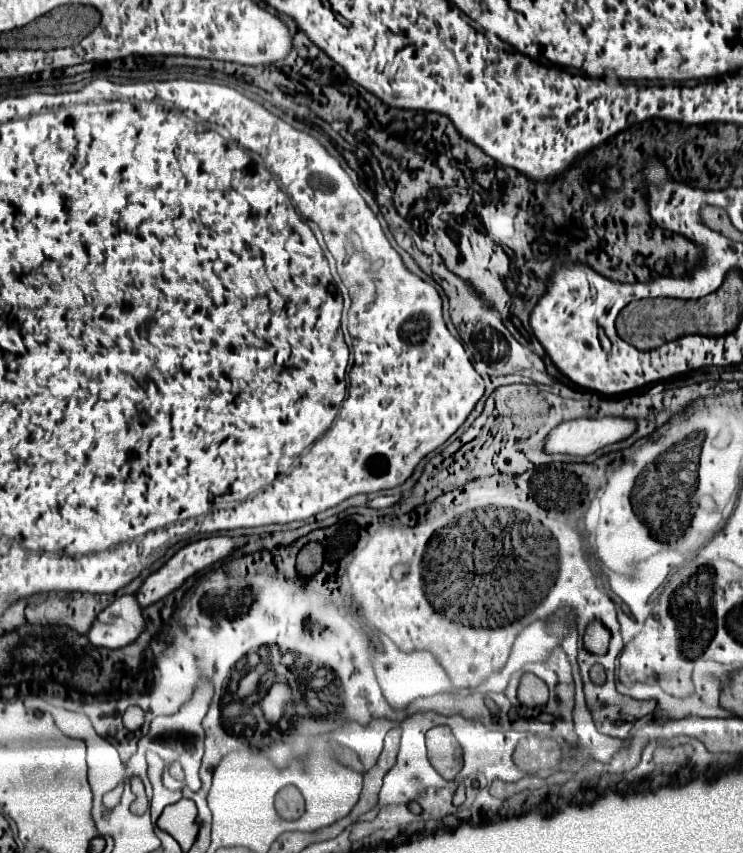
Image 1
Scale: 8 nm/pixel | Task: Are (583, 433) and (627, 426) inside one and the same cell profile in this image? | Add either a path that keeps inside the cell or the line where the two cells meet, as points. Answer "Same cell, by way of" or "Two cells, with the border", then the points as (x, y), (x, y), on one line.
Same cell, by way of (605, 430)

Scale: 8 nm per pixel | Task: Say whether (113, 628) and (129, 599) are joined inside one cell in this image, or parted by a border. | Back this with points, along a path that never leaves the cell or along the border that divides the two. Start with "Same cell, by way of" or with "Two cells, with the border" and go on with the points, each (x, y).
Same cell, by way of (125, 625)

